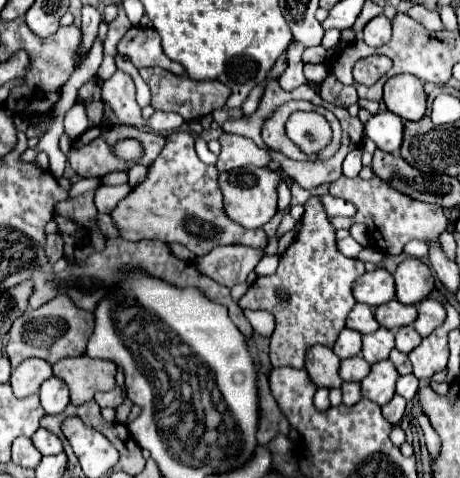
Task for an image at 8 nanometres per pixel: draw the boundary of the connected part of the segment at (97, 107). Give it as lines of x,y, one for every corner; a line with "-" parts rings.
91,101
85,105
87,107
87,117
89,117
89,125
101,125
103,121
103,101

